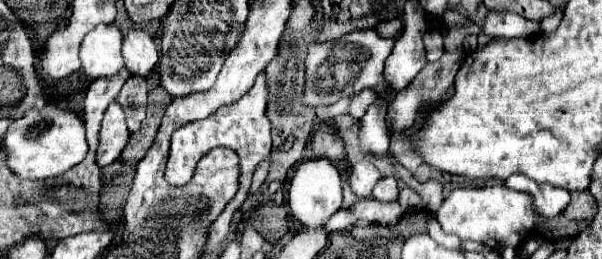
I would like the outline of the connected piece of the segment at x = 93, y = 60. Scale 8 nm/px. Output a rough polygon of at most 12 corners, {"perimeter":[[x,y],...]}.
{"perimeter":[[97,24],[81,44],[81,68],[95,80],[117,74],[123,34]]}

